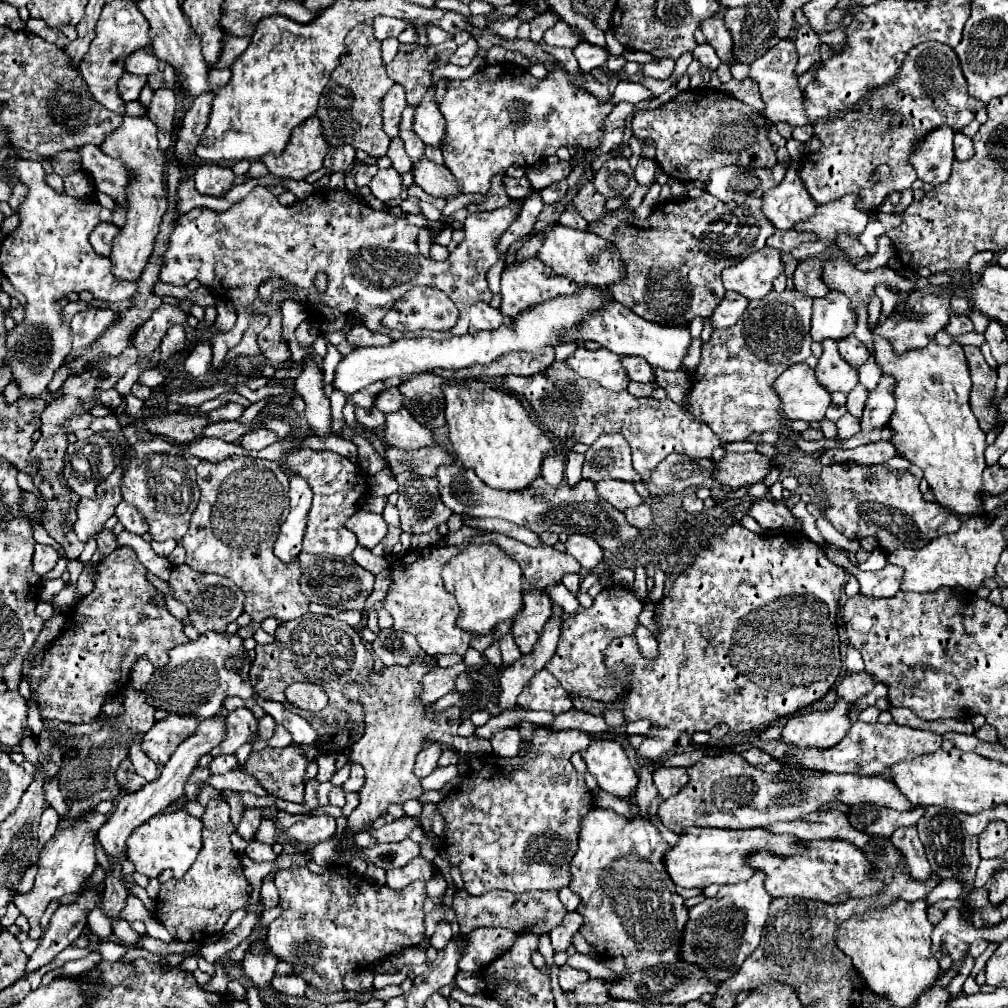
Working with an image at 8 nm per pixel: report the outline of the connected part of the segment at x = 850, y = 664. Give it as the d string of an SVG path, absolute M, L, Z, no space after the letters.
M848 646L848 652L846 652L846 672L852 674L852 672L860 672L860 670L864 670L864 662L862 662L860 650L856 650L854 646Z

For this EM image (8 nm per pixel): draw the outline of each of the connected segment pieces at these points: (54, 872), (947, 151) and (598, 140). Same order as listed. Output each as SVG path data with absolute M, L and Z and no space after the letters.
M84 814L74 826L56 832L52 840L46 842L46 850L42 852L38 860L38 874L34 880L34 888L28 894L14 896L14 904L20 908L20 912L30 920L30 938L40 938L42 936L42 924L40 918L44 914L44 904L50 904L54 898L62 898L66 894L80 892L84 886L84 880L94 872L96 868L96 856L94 856L94 834L98 832L100 824L104 824L106 816L104 814Z
M936 128L936 132L930 132L918 146L918 152L912 154L912 166L922 182L936 186L950 178L954 162L952 138L954 132L950 128Z
M508 62L484 66L468 80L450 80L448 92L440 104L448 134L442 154L448 170L454 174L464 194L486 194L496 174L504 174L510 166L528 168L540 164L562 146L580 146L582 150L596 150L602 146L604 122L612 110L612 102L592 98L592 94L586 94L584 90L572 90L570 84L572 82L560 64L554 64L544 80L536 80L528 70L520 68L516 76L516 64Z

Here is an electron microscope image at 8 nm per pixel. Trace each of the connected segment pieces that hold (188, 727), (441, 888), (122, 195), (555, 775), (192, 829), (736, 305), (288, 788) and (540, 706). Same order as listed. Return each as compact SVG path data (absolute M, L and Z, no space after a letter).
M168 714L164 720L156 722L142 740L142 750L150 756L156 764L164 764L172 752L196 732L200 720L196 716L180 716Z
M438 872L432 880L428 880L426 888L428 888L428 898L434 902L434 906L440 906L442 898L444 898L444 892L446 892L446 882L444 882L442 874Z
M84 144L76 148L82 160L82 170L92 174L96 190L108 194L112 200L126 208L126 186L128 186L128 170L120 160L106 156L100 146Z
M538 726L536 736L532 738L532 748L524 748L522 744L522 752L516 758L486 756L484 768L478 772L466 772L448 798L438 804L440 814L448 824L444 850L450 862L460 868L466 890L472 896L480 896L492 888L530 892L560 890L570 884L570 862L578 848L580 822L594 806L592 792L588 790L584 776L574 770L570 756L582 752L588 744L590 736L586 732L548 732L544 726Z
M174 810L160 816L152 816L140 828L128 836L128 860L134 862L136 872L146 874L148 878L158 878L166 868L174 872L176 878L182 878L194 864L202 848L202 820L190 816L186 810Z
M726 292L724 300L716 306L716 312L712 316L714 328L728 328L738 322L738 318L748 308L748 300L740 296L738 292Z
M290 744L286 748L266 746L264 750L252 752L248 756L248 760L242 764L240 772L256 778L258 784L264 786L272 796L288 800L288 802L304 804L304 774L306 774L306 766L308 766L308 758L306 758L306 754L304 754L300 744Z
M540 670L528 684L528 688L524 688L524 692L520 694L520 702L522 708L530 708L530 710L546 710L552 714L562 714L574 708L572 698L568 696L568 692L562 688L562 684L546 670Z

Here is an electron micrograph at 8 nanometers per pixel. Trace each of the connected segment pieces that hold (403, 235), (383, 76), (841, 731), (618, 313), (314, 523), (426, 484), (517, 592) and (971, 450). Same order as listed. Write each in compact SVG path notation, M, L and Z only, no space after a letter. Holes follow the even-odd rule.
M256 186L242 202L234 204L228 212L194 208L192 212L180 216L178 224L170 236L166 254L164 254L164 264L160 268L160 280L174 284L174 286L186 286L190 280L198 278L200 284L212 286L212 290L226 290L224 296L228 300L232 300L232 304L236 306L238 320L236 320L234 328L226 330L226 332L216 330L211 340L212 366L214 368L220 368L226 353L242 340L242 334L246 332L246 328L252 320L252 314L256 314L256 312L264 314L264 302L258 296L258 284L270 276L284 278L286 282L292 282L296 286L296 290L290 290L286 284L282 284L280 290L274 292L270 304L276 310L280 308L280 302L286 298L298 300L312 310L318 310L320 302L324 302L330 308L342 310L344 314L350 314L348 310L358 312L362 316L362 322L366 324L366 328L370 328L372 332L384 332L393 340L399 339L402 334L398 331L386 330L382 326L384 314L410 288L436 286L438 290L444 290L460 310L460 320L450 330L450 334L456 336L456 334L468 332L470 306L476 302L490 302L492 300L488 284L486 284L486 272L496 264L496 260L500 260L500 250L496 248L496 244L500 242L500 236L506 232L508 224L512 224L512 220L516 218L518 210L520 210L520 204L512 202L510 206L498 208L492 212L468 214L468 218L464 222L464 232L466 232L464 240L454 248L454 252L450 252L450 256L444 262L436 262L436 260L430 260L430 258L420 254L418 242L416 242L418 226L408 224L406 218L396 218L396 216L390 216L386 212L372 210L368 204L364 204L352 192L322 188L322 190L316 190L314 194L310 194L306 200L300 200L292 206L282 206L282 204L278 204L276 196L272 196L270 190ZM318 272L328 274L328 288L320 296L316 296L316 286L314 286L314 278Z
M358 24L346 36L346 50L340 56L340 66L332 72L330 82L326 84L318 116L324 124L324 136L328 136L330 146L350 144L356 150L364 150L370 156L386 156L390 146L390 136L382 128L382 98L394 86L394 80L388 78L386 66L382 60L382 42L374 36L374 28L368 24Z
M838 698L828 710L814 710L792 716L784 730L782 740L792 746L818 746L830 748L838 744L850 730L850 704Z
M620 302L606 304L600 312L594 312L588 320L584 320L584 324L580 324L580 328L572 330L568 338L578 342L594 340L618 356L642 356L650 366L658 366L670 372L682 370L682 360L686 358L692 344L688 324L654 324L636 316Z
M298 448L296 452L288 456L286 464L288 464L286 470L304 476L314 492L314 500L308 512L308 524L306 524L306 532L302 540L302 550L310 554L318 554L318 556L328 556L328 554L340 556L340 558L350 556L352 550L358 546L358 540L356 540L356 534L346 528L346 520L356 512L356 502L360 500L362 492L366 494L368 490L366 476L362 480L356 464L328 450L316 452L310 448Z
M414 472L396 476L398 480L398 510L402 530L412 534L426 534L432 528L446 522L452 512L444 508L440 494L436 492L436 478L424 478Z
M472 546L464 550L444 566L442 580L446 590L456 598L460 606L456 626L472 636L488 636L498 622L514 620L524 610L520 566L508 560L500 548Z
M874 334L872 340L876 366L882 376L892 376L896 380L892 388L896 410L888 422L892 432L890 442L896 448L896 456L906 458L924 472L924 480L934 492L936 502L948 510L960 516L984 512L980 486L982 470L986 468L986 434L980 432L976 416L972 416L968 406L972 380L962 346L958 342L940 346L932 336L924 348L896 354L890 340Z

